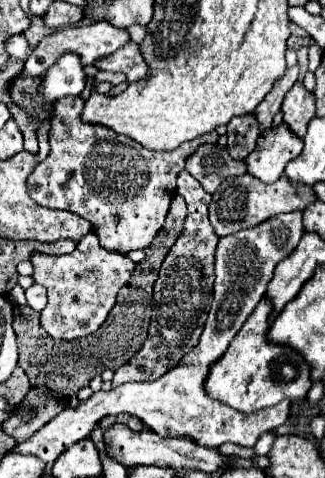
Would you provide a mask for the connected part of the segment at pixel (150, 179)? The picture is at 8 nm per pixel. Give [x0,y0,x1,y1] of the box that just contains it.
[28,95,218,255]

